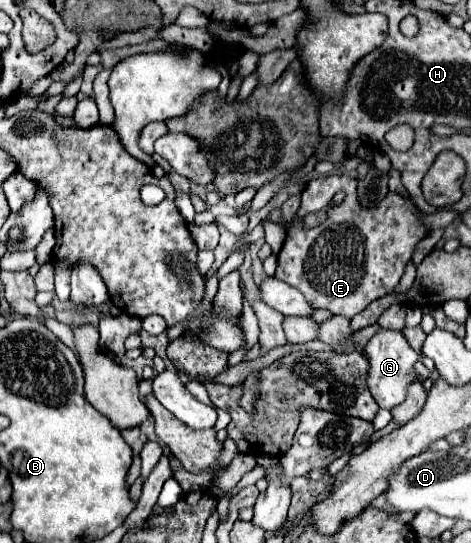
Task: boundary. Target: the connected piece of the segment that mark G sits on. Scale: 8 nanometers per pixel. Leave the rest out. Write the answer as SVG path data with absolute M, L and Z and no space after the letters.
M379 329L371 341L367 343L367 355L369 355L369 379L367 387L377 401L381 409L393 409L395 405L401 405L407 395L407 385L415 381L417 373L413 371L413 365L421 359L417 351L413 351L403 335L403 331L397 329Z

